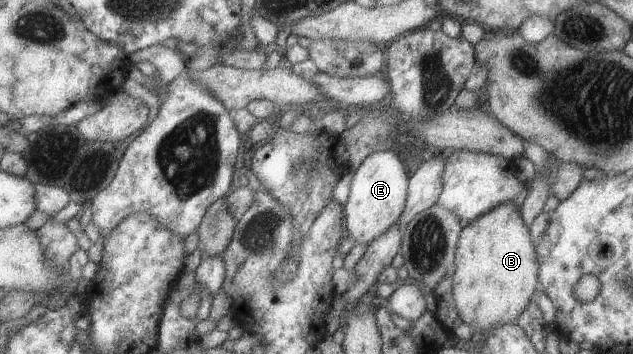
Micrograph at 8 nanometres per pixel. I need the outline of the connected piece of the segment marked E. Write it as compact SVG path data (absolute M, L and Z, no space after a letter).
M392 148L368 154L351 173L348 199L342 206L342 216L346 220L345 233L355 244L366 246L398 222L406 204L408 177Z

